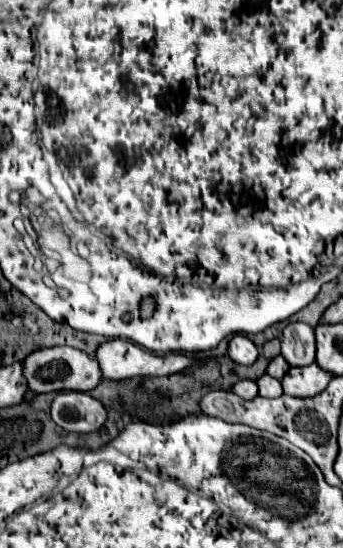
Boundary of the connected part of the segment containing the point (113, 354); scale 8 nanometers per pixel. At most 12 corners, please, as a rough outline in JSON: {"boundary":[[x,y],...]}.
{"boundary":[[129,340],[103,342],[103,378],[171,376],[199,362],[159,356]]}

